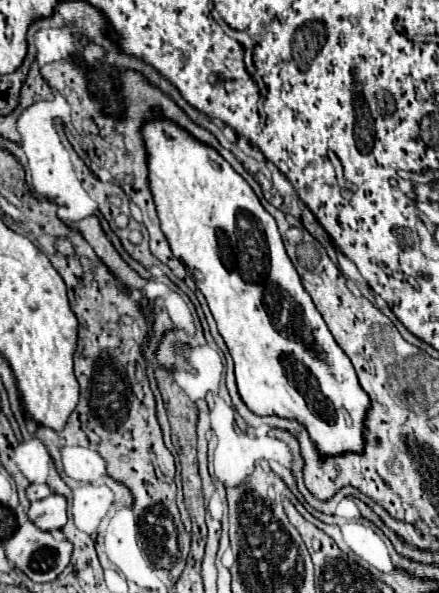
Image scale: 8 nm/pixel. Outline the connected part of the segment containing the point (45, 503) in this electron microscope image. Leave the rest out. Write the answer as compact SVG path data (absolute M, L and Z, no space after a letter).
M50 494L50 498L38 500L30 506L28 518L40 530L56 530L66 524L66 498L62 494Z

